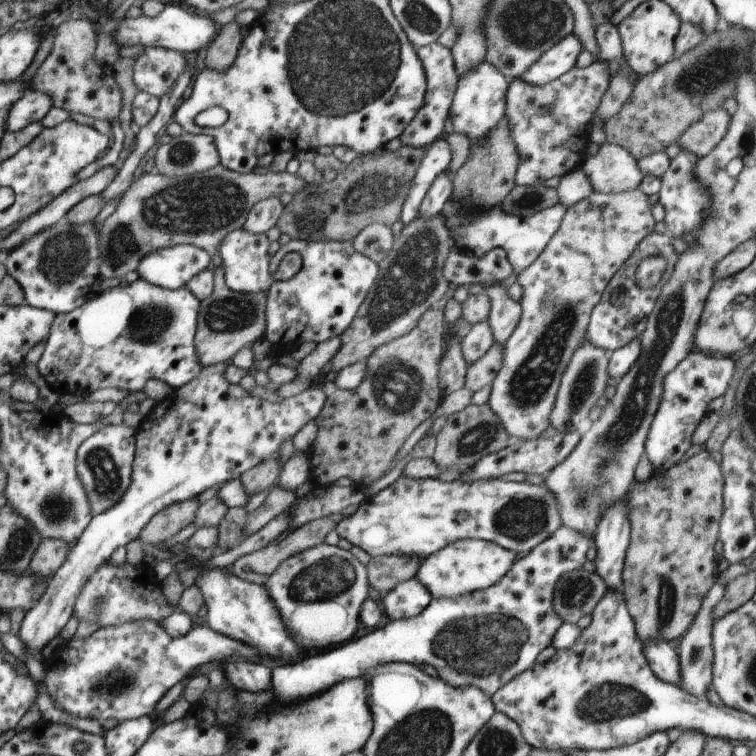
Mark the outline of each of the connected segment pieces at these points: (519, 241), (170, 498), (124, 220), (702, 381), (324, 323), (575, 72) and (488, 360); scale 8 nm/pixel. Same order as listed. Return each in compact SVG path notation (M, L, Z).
M453 197L450 202L453 210L449 215L442 213L442 216L450 232L453 248L475 257L481 257L492 249L502 249L516 274L526 270L540 256L552 236L556 234L556 230L560 228L567 209L559 202L542 212L533 213L532 216L516 216L504 212L502 202L494 204L492 208L476 208L474 204L468 204L468 200L458 202Z
M231 360L203 367L203 370L186 386L173 390L165 399L157 402L150 413L144 417L135 430L135 456L132 465L131 483L128 492L112 510L106 510L92 518L91 523L80 535L78 542L70 547L70 554L62 567L53 575L47 592L34 608L25 613L22 626L16 637L21 641L25 652L35 654L54 640L66 624L72 621L76 600L88 582L103 564L114 557L119 547L139 538L143 528L155 515L172 504L196 499L204 490L212 486L222 486L227 482L240 479L256 464L270 460L278 455L284 440L294 438L298 431L320 414L326 394L322 387L314 385L302 394L291 396L282 402L270 402L255 396L243 389L240 384L232 384L226 380L226 368Z
M218 163L204 173L181 177L164 176L158 172L146 173L134 181L118 202L116 210L104 220L101 228L102 276L104 278L124 279L128 272L134 272L144 256L160 248L174 245L194 245L204 249L213 258L224 237L236 229L243 228L250 210L257 202L281 194L299 193L307 183L295 174L287 171L279 173L255 174L253 171L238 174Z
M691 352L664 378L660 404L654 414L645 440L645 458L655 471L665 471L679 463L692 446L692 434L698 423L709 412L709 404L724 395L734 376L733 357L704 356Z
M291 239L271 257L269 267L272 275L288 252L300 254L302 265L291 279L276 280L270 284L266 303L266 317L270 325L263 338L272 342L270 352L274 354L276 350L280 354L288 354L300 348L304 342L323 343L333 334L343 333L350 326L380 272L379 263L358 254L353 242Z
M595 60L591 66L574 67L544 86L526 84L519 77L508 80L505 116L518 148L516 185L553 183L584 164L592 118L610 86L610 79L610 66Z
M494 342L484 356L468 365L467 385L473 393L493 384L497 372L500 372L500 368L502 368L504 348L506 348L506 344Z

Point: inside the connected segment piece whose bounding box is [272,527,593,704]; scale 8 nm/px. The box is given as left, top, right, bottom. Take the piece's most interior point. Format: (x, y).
(483, 639)

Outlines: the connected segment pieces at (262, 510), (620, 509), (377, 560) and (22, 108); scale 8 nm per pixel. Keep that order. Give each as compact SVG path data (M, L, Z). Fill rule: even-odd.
M280 484L270 488L266 499L253 512L248 513L248 524L244 534L251 535L258 532L265 524L268 524L275 516L282 514L292 503L297 500L294 492L284 490Z
M624 497L612 508L606 508L602 520L596 526L595 573L604 579L607 590L623 588L622 569L630 544L630 518L628 518L626 504L628 502Z
M392 554L372 557L366 565L369 585L383 596L397 584L414 578L421 564L422 556Z
M26 91L23 98L12 107L11 114L6 118L8 130L16 132L30 123L41 122L54 106L53 97L48 96L46 92Z

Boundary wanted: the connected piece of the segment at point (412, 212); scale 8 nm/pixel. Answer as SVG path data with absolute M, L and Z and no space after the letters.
M446 139L435 140L426 148L426 154L420 162L420 168L412 180L412 188L410 188L401 210L400 219L404 228L416 220L420 204L432 186L432 182L448 168L448 164L452 160L452 150Z

